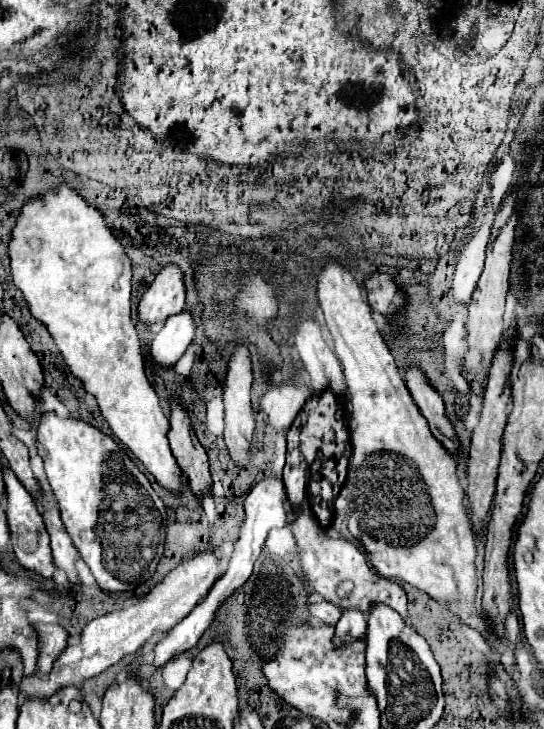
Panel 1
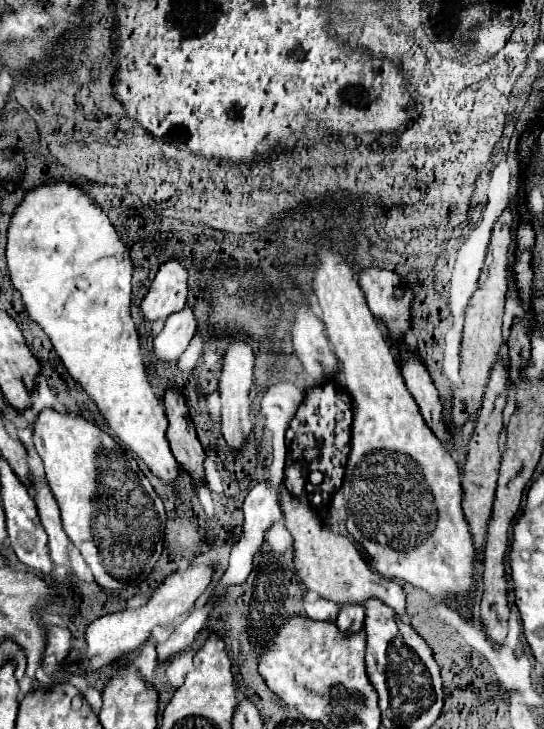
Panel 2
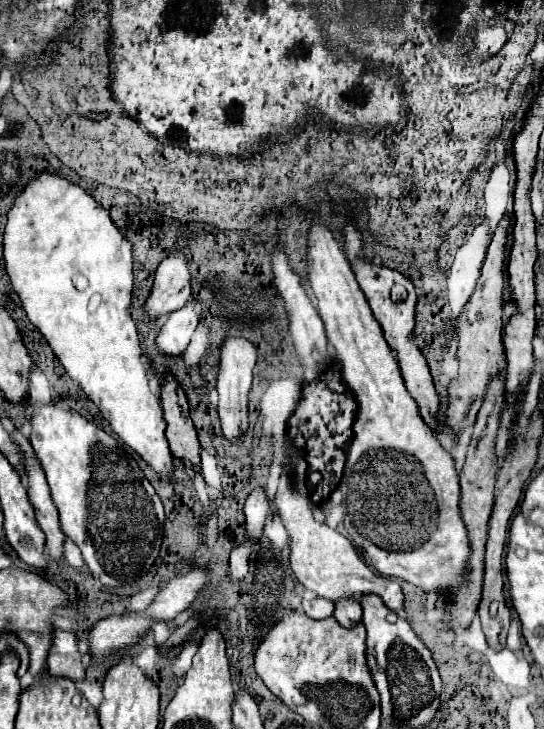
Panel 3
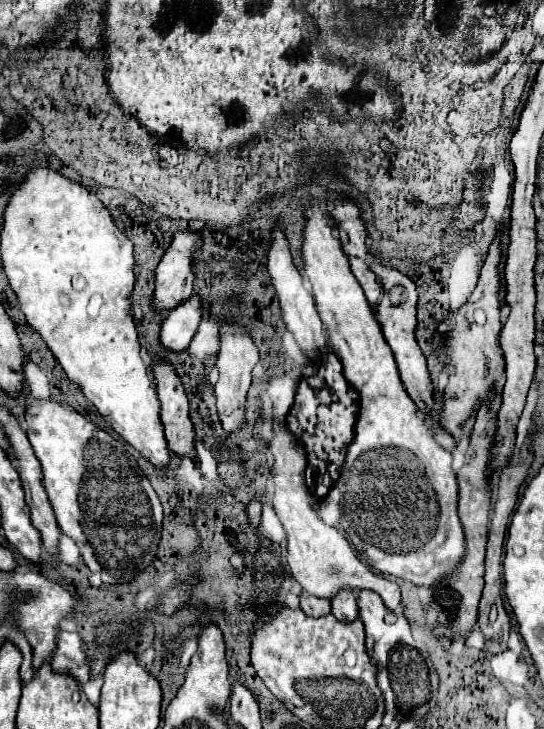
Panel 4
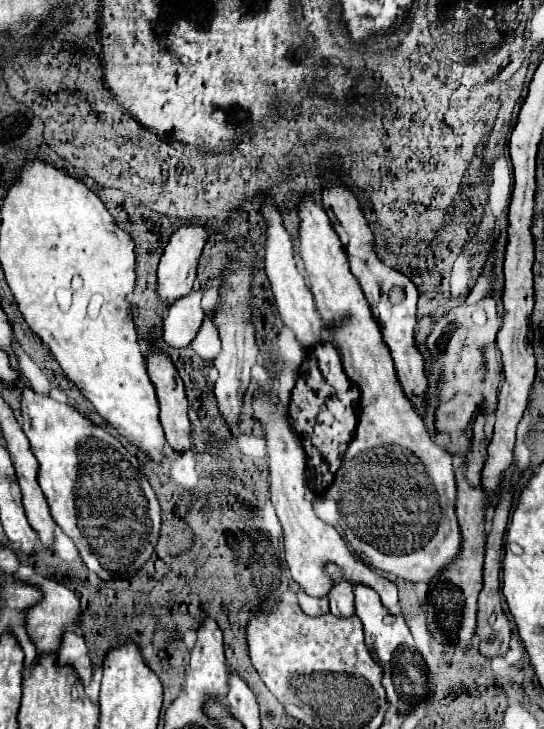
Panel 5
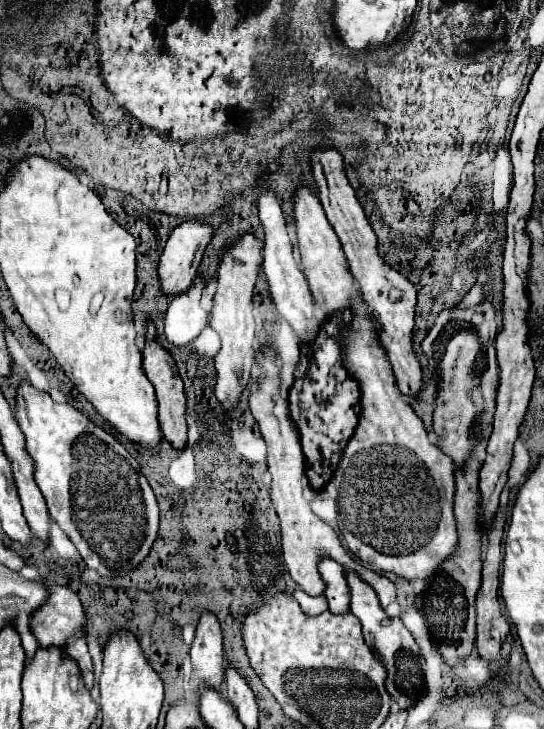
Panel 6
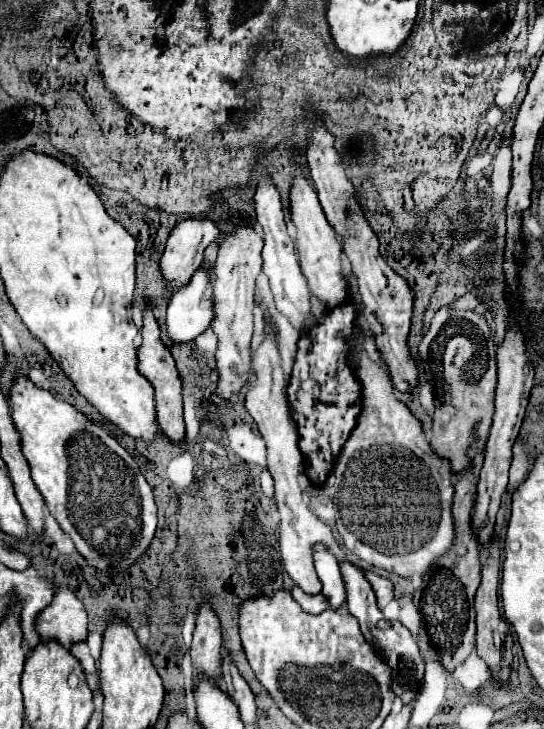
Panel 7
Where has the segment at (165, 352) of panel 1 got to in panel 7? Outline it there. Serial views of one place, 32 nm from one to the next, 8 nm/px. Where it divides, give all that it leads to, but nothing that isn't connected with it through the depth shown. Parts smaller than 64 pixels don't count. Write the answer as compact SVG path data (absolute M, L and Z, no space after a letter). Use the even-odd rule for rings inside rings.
M200 268L192 280L178 288L168 302L166 332L174 344L188 344L212 322L212 308L200 306L202 294L210 284L210 272Z

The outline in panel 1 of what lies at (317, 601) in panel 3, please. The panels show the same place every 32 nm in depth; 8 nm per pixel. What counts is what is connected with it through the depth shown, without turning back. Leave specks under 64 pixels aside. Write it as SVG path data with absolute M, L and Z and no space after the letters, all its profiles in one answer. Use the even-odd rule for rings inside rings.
M326 600L310 604L310 614L316 616L316 618L320 618L322 622L326 622L328 626L334 626L336 620L340 620L340 610L334 604L326 602Z

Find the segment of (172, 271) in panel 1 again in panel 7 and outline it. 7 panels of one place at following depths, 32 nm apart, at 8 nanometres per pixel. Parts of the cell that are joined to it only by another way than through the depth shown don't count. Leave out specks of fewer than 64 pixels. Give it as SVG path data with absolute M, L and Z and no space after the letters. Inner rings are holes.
M184 220L170 232L160 258L160 272L170 290L178 290L200 268L206 246L216 240L218 228L210 220Z

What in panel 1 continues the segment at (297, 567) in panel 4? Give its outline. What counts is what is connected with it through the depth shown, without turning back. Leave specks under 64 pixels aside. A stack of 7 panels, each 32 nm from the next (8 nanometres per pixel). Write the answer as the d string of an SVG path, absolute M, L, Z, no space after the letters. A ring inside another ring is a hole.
M288 506L288 528L296 536L298 546L302 550L300 564L310 582L310 588L316 590L326 602L338 606L340 610L360 608L360 612L364 612L364 614L370 612L372 602L388 604L404 620L408 618L408 600L406 600L404 588L400 584L396 584L394 580L388 580L388 578L380 576L378 572L374 572L372 566L368 564L366 554L360 552L352 542L332 540L328 536L328 532L318 524L318 520L314 520L314 516L308 508L298 512L298 516L296 516L296 512L292 514L292 508Z

